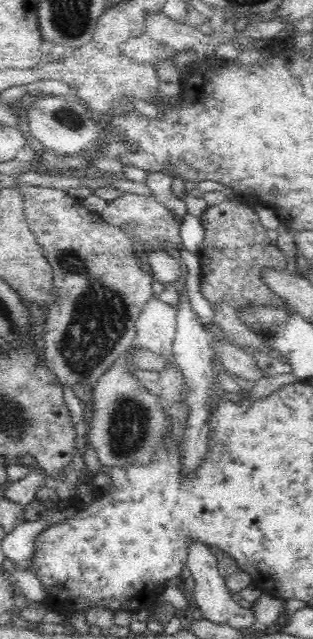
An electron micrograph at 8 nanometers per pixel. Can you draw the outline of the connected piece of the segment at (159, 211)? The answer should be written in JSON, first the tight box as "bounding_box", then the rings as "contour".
{"bounding_box":[100,193,182,274],"contour":[[[125,193],[121,198],[108,202],[107,207],[100,213],[103,221],[118,226],[121,230],[125,225],[131,223],[134,226],[134,232],[130,233],[130,240],[135,246],[135,255],[141,263],[143,269],[147,269],[152,274],[150,262],[146,257],[151,249],[161,249],[165,242],[171,242],[171,245],[177,247],[182,243],[180,219],[175,219],[173,215],[159,203],[154,197],[141,196],[137,194]]]}

